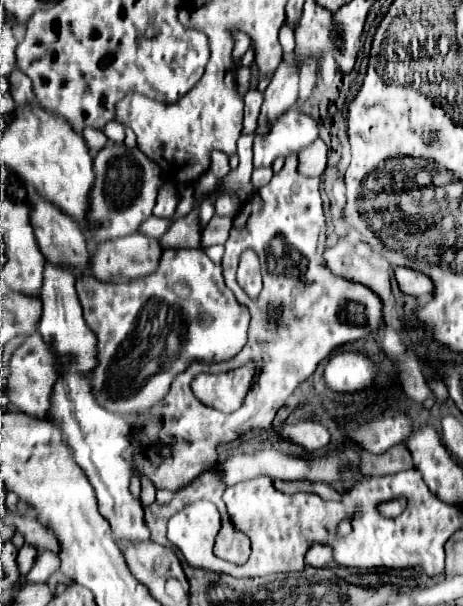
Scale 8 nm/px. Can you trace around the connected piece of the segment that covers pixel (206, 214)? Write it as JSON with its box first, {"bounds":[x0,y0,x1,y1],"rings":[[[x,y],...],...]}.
{"bounds":[199,195,215,229],"rings":[[[215,195],[213,197],[205,200],[200,205],[199,210],[199,218],[202,228],[204,229],[207,223],[212,219],[212,217],[215,215],[215,209],[213,206],[213,199],[215,199]]]}

